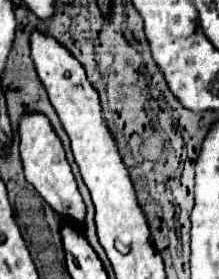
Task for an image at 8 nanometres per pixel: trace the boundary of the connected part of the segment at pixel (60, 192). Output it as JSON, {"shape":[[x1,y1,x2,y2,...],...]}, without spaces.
{"shape":[[26,110,26,114,22,114,22,118,20,118,18,134,20,134,20,158,24,164,26,180,40,192,40,196,54,208,54,212,58,212,62,218,74,220,76,224,84,224,86,206,78,192,70,164,66,160,64,146,62,146,60,138,54,134,50,120,44,114]]}

